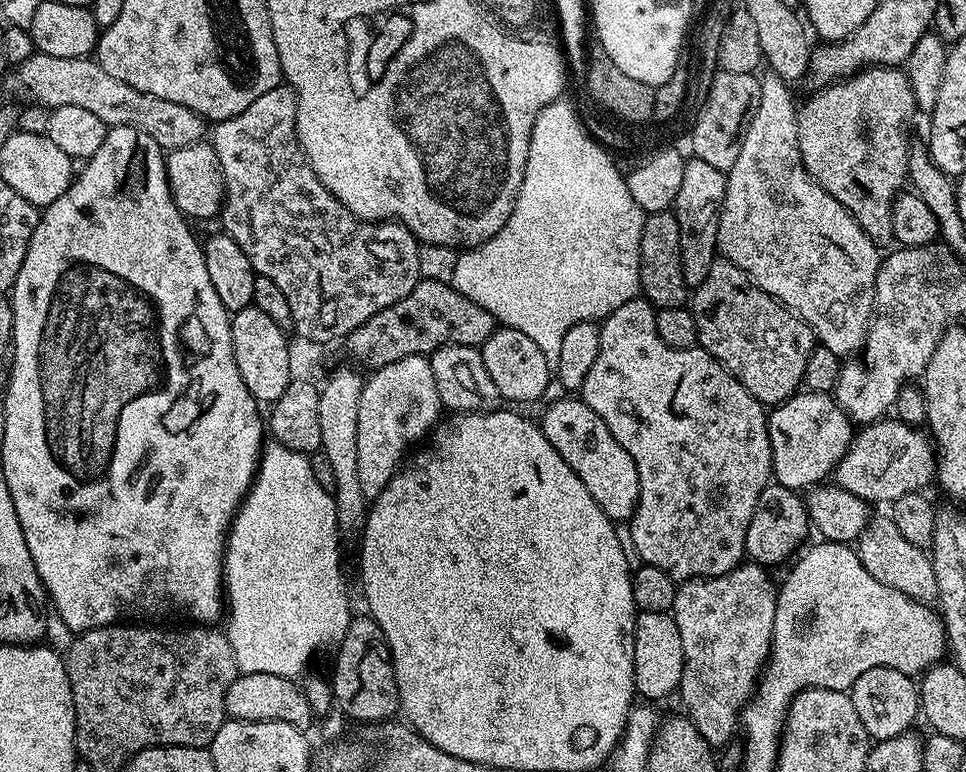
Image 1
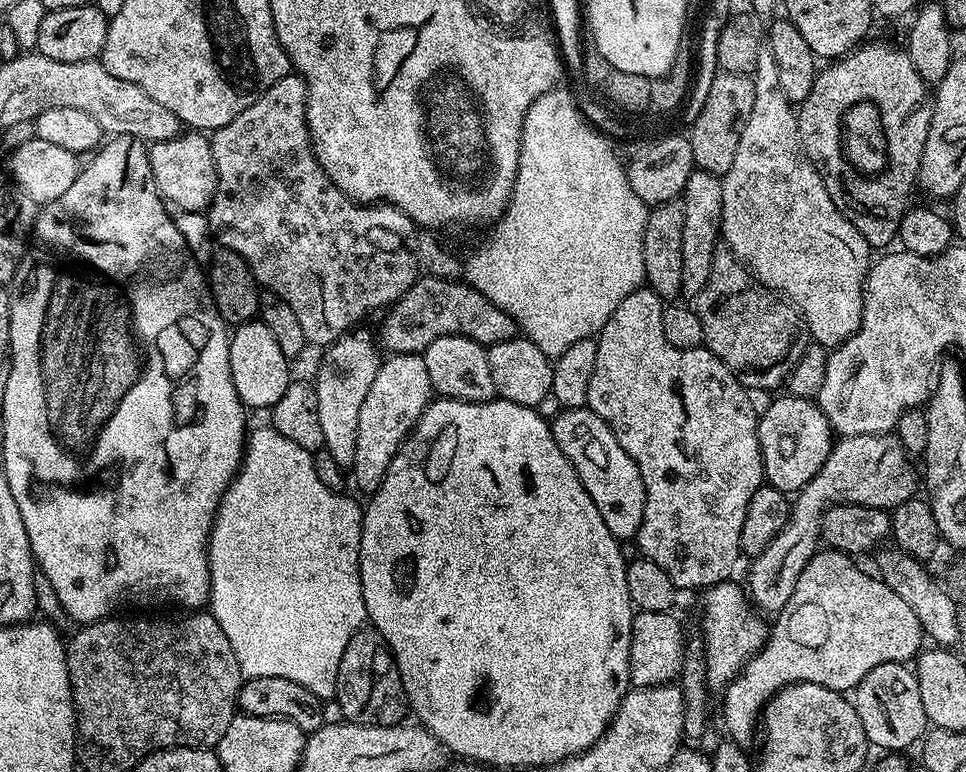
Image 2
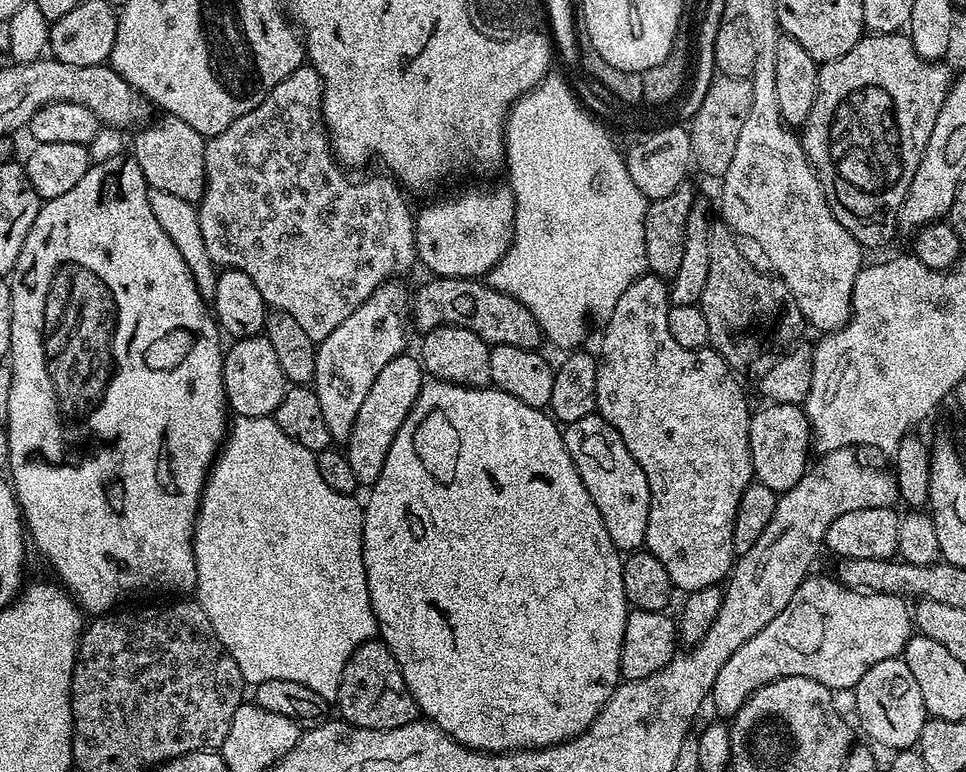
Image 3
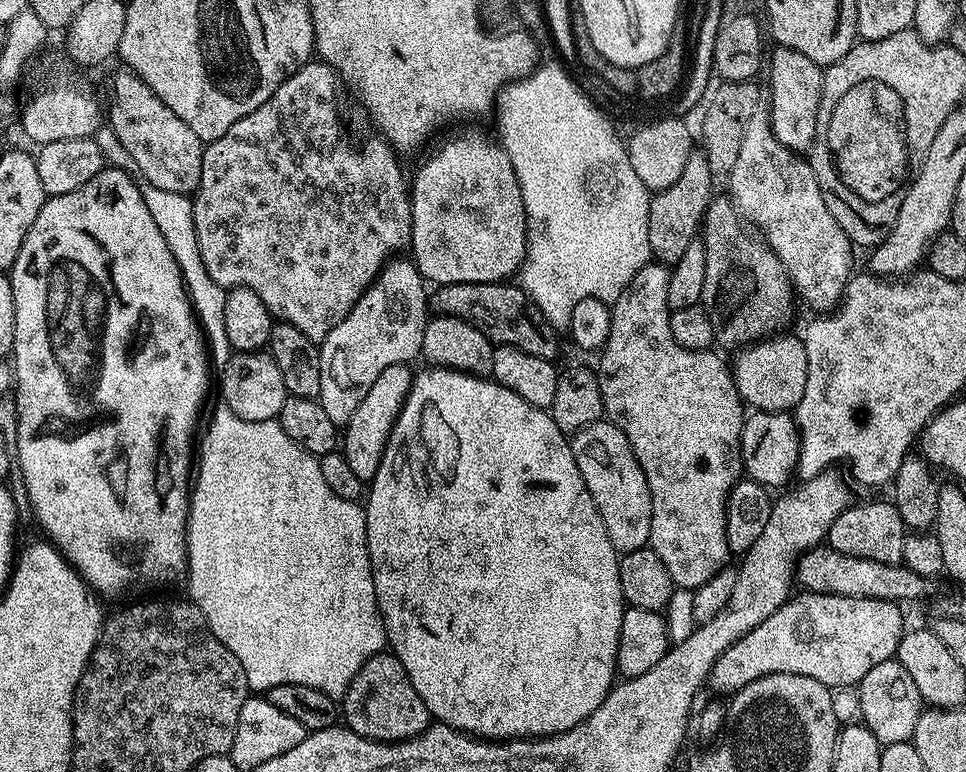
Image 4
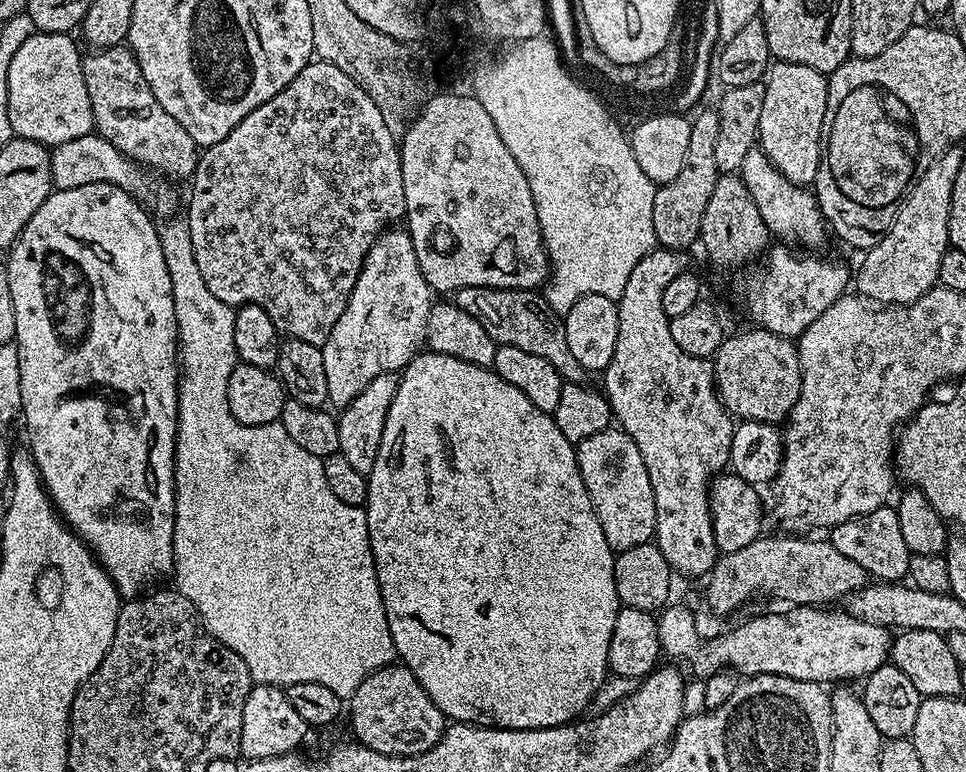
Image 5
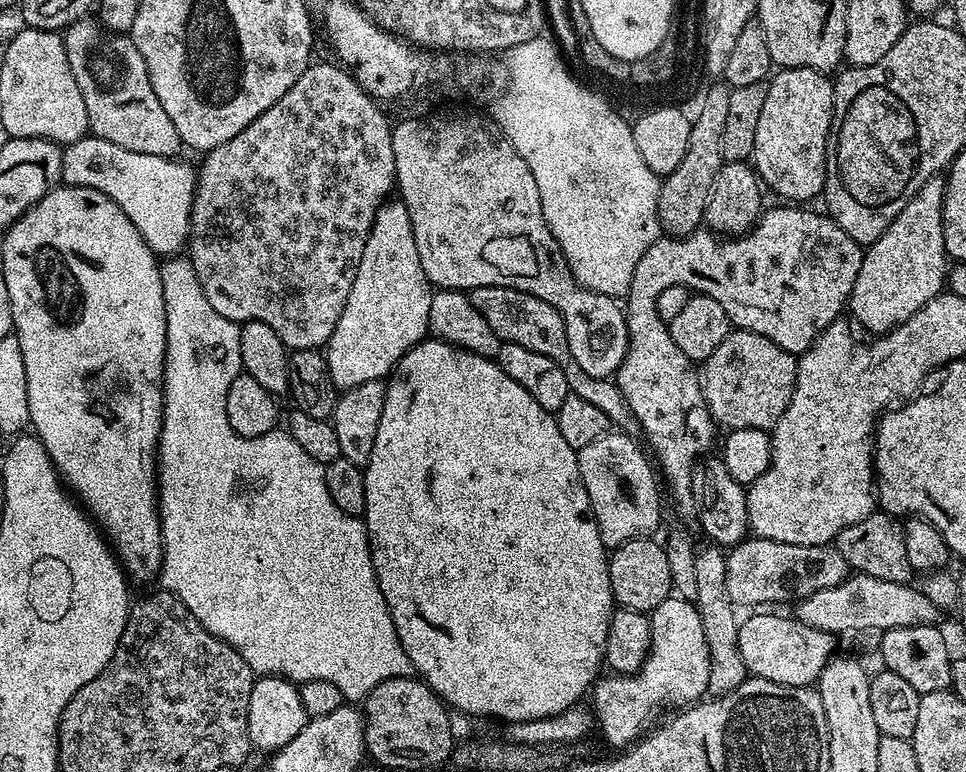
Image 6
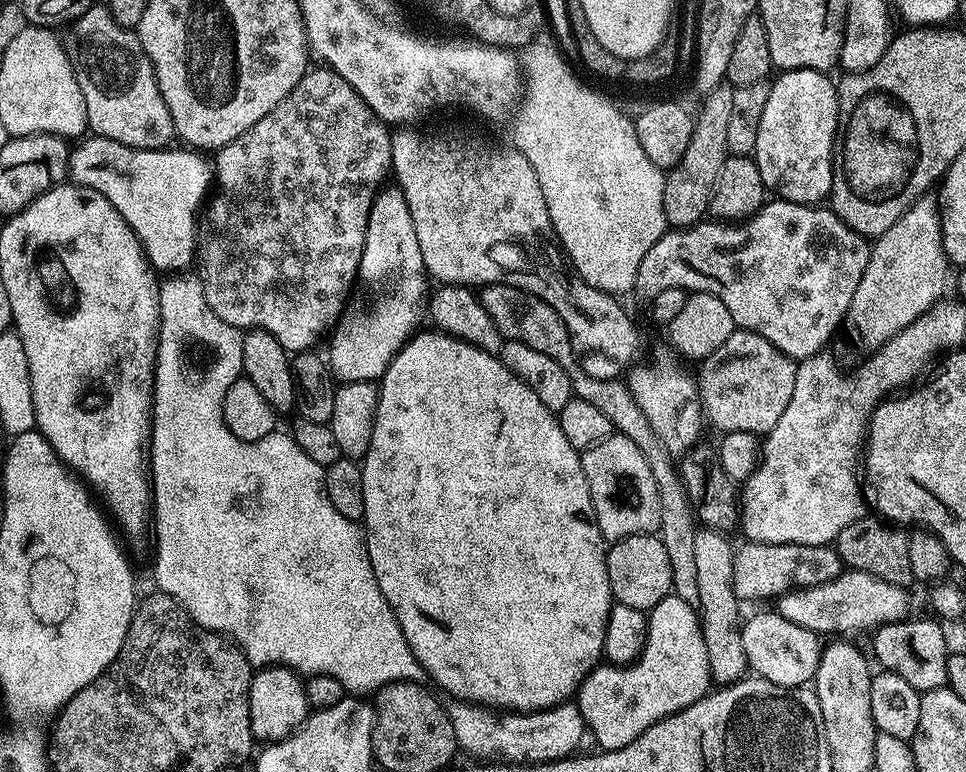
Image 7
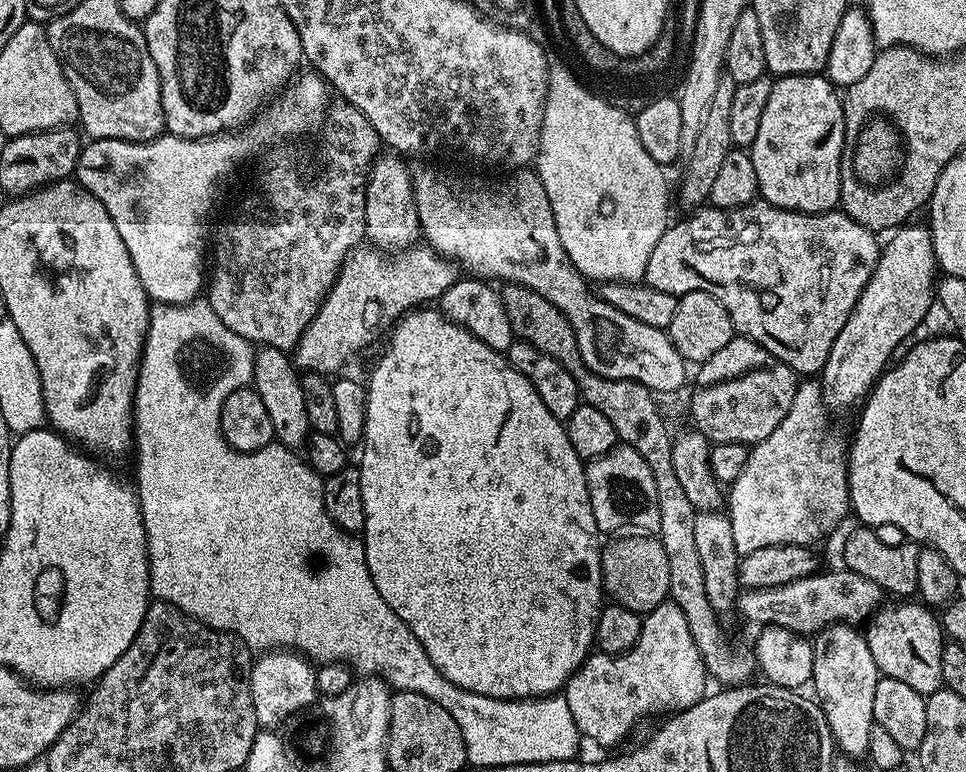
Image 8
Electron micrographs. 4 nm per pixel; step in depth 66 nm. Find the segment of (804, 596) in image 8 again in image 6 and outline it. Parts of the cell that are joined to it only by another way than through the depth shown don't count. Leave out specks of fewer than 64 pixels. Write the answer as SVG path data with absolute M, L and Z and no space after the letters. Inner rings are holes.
M863 574L849 575L838 586L830 590L818 590L795 605L795 619L806 622L823 632L876 632L883 634L891 628L941 623L942 610L926 598L919 587L911 583L886 582L886 578L874 578Z

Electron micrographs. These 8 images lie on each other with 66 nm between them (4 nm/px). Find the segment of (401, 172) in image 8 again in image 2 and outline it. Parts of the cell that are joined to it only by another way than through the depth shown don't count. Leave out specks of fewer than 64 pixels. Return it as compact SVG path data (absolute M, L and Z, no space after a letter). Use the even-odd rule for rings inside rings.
M353 330L339 336L333 344L327 345L324 361L316 372L314 383L318 394L318 419L322 425L324 447L330 450L334 462L345 470L351 469L354 462L354 450L358 446L358 410L362 410L362 402L370 385L374 382L374 374L378 374L382 363L382 352L377 341L368 332Z

